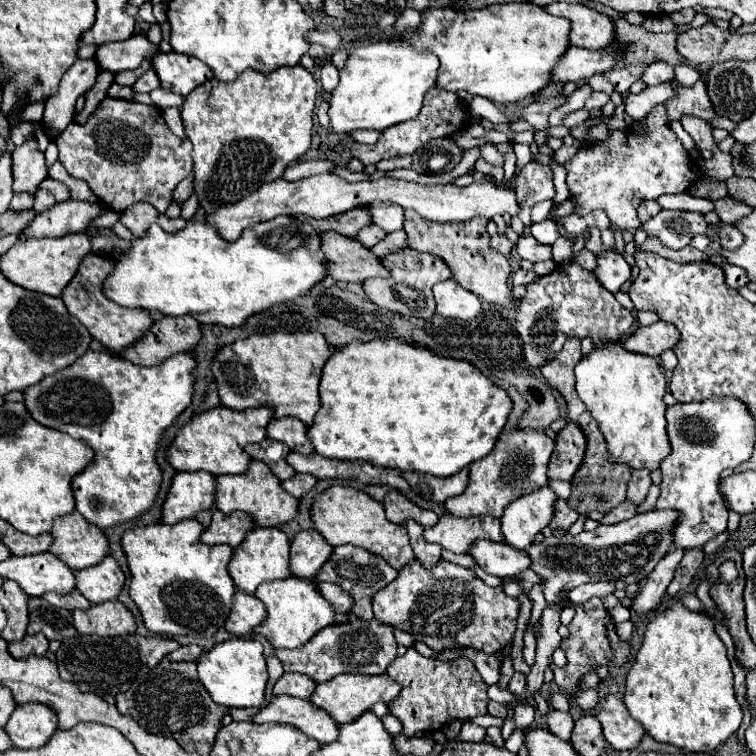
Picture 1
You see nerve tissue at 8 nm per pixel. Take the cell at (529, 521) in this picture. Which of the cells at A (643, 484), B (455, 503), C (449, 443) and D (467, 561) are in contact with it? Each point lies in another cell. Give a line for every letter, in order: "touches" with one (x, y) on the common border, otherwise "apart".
A: apart
B: touches (522, 495)
C: apart
D: apart

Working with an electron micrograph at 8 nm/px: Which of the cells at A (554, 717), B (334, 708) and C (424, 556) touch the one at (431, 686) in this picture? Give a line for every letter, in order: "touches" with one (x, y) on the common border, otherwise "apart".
A: apart
B: touches (398, 683)
C: apart

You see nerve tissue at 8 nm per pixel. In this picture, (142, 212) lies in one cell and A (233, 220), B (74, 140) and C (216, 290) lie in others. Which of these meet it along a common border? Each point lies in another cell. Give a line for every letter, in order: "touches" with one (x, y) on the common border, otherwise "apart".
A: apart
B: touches (142, 202)
C: touches (146, 232)

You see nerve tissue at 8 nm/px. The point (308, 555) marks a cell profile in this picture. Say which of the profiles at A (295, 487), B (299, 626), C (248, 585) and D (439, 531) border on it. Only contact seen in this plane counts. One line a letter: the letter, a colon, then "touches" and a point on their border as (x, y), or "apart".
A: apart
B: touches (302, 577)
C: touches (289, 557)
D: apart

